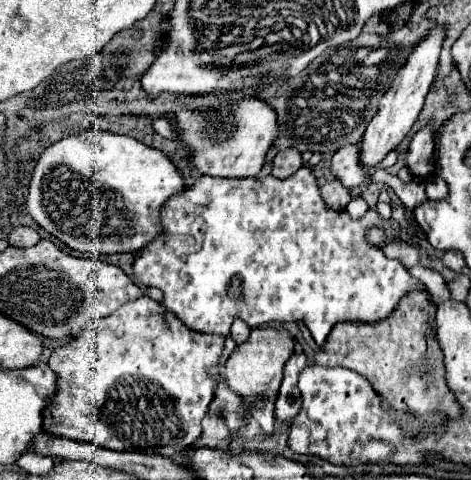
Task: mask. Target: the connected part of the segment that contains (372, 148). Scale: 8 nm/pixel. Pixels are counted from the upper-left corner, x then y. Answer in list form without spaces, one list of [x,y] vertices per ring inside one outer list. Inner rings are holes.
[[[436,25],[428,31],[428,35],[424,39],[420,39],[412,51],[410,51],[410,59],[406,59],[406,63],[398,69],[398,73],[392,79],[392,85],[388,87],[388,91],[382,95],[380,103],[378,103],[378,111],[372,117],[372,121],[366,127],[366,133],[360,141],[360,155],[362,155],[362,163],[366,167],[380,163],[388,151],[396,149],[396,145],[406,137],[406,133],[412,129],[412,125],[416,123],[422,107],[424,107],[424,99],[434,83],[434,75],[436,75],[436,67],[438,67],[438,59],[440,59],[440,51],[442,51],[442,43],[444,43],[444,35],[446,35],[446,27],[444,25]]]

